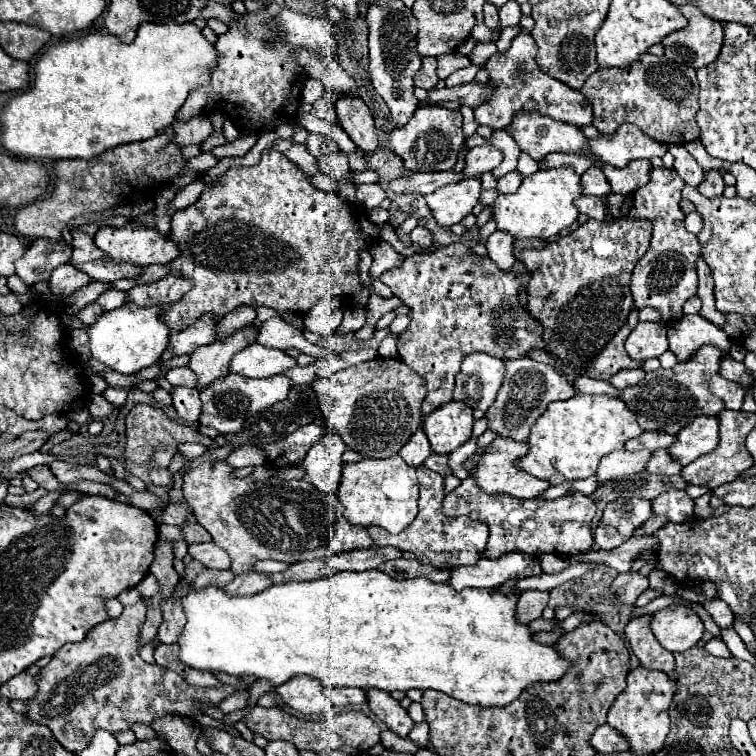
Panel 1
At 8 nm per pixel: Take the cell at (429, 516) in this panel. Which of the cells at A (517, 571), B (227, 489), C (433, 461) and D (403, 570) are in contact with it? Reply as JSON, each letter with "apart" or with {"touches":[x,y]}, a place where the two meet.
{"A":{"touches":[465,565]},"B":{"touches":[369,536]},"C":{"touches":[433,470]},"D":{"touches":[431,564]}}

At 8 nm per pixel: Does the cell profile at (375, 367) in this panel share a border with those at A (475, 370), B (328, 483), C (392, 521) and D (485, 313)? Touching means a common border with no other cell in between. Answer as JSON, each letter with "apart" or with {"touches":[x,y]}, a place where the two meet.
{"A":"apart","B":{"touches":[338,434]},"C":{"touches":[380,458]},"D":{"touches":[423,382]}}

